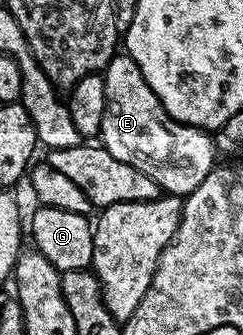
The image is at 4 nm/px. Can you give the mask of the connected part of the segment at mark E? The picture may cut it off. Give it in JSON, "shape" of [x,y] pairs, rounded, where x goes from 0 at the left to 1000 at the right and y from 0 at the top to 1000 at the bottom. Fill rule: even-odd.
{"shape":[[[477,161],[420,224],[424,254],[436,257],[436,331],[412,379],[416,433],[494,484],[543,493],[630,531],[634,543],[654,549],[663,570],[687,582],[753,591],[807,567],[844,540],[848,522],[872,513],[889,484],[881,472],[889,475],[897,457],[877,403],[831,382],[765,376],[700,352],[543,167]]]}

